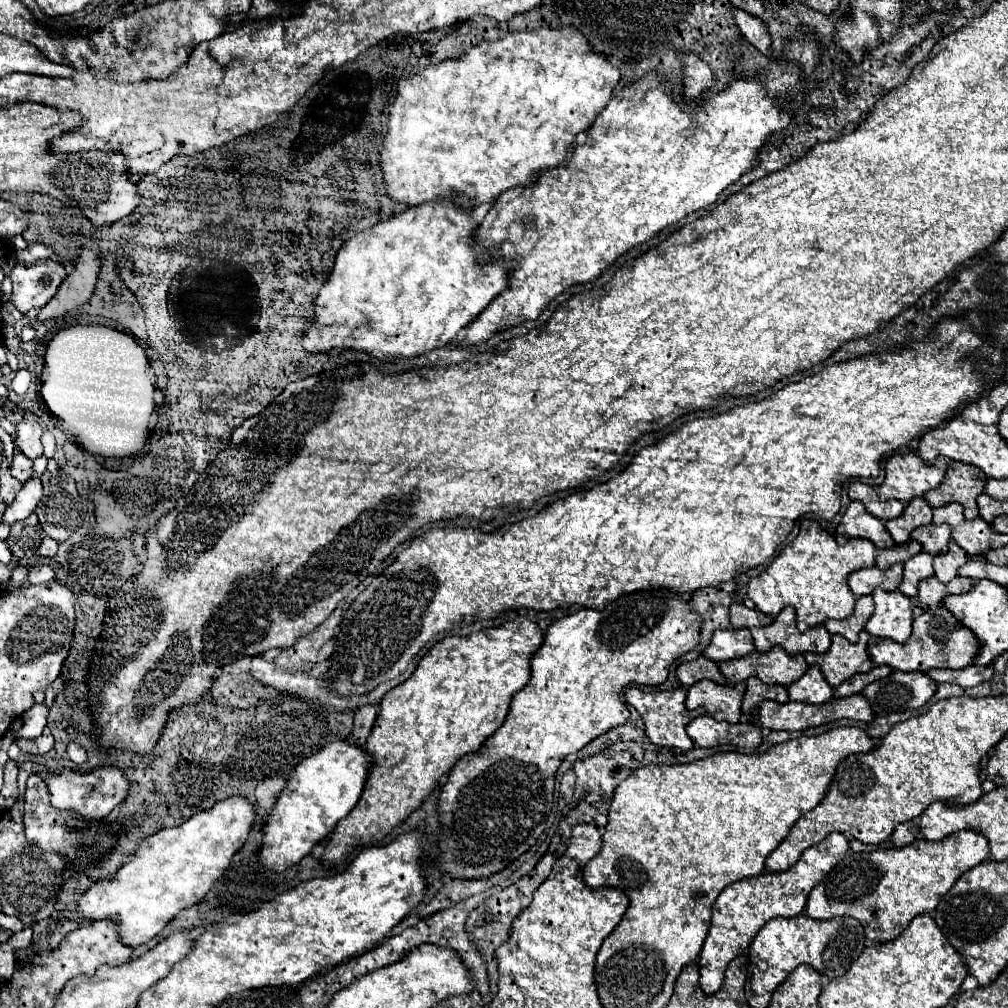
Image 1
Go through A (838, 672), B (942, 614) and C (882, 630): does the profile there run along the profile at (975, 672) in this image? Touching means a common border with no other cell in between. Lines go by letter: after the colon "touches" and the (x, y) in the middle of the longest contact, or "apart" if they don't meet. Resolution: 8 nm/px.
A: apart
B: touches (949, 667)
C: apart

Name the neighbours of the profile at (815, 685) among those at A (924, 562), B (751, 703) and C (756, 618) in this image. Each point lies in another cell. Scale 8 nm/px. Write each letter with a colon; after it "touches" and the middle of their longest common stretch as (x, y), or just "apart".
A: apart
B: touches (787, 693)
C: apart

